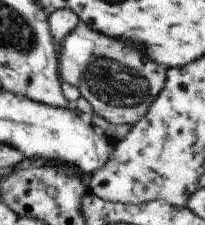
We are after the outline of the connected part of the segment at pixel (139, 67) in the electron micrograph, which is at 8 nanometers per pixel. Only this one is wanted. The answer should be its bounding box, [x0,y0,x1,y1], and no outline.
[57,21,167,127]

